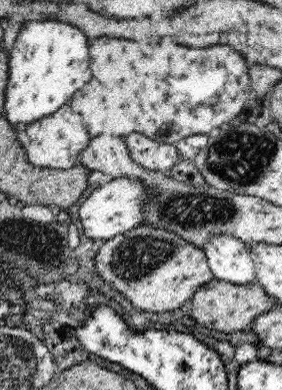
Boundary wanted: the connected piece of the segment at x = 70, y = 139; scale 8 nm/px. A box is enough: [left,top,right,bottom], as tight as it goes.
[16,104,90,170]

